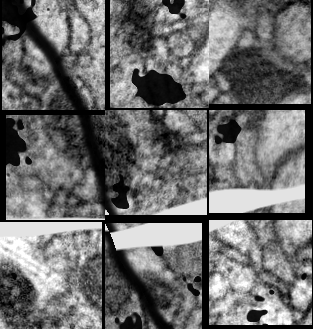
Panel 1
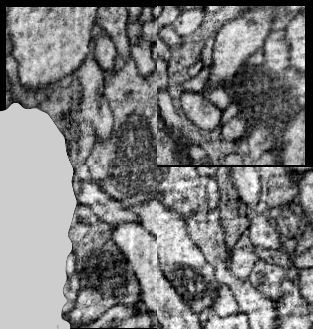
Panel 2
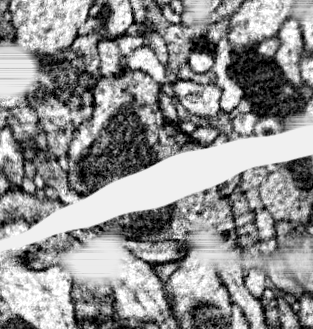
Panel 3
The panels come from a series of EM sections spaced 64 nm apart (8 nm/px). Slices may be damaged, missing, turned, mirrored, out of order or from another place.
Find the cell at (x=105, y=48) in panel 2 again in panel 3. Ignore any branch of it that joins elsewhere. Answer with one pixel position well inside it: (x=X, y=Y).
(x=110, y=57)

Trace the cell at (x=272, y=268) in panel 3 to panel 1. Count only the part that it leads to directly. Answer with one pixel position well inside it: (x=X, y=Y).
(x=232, y=230)

